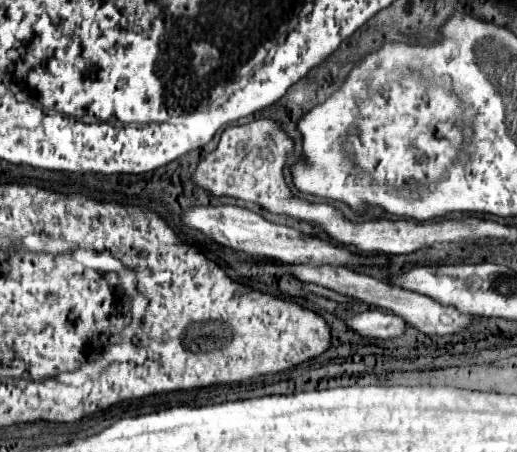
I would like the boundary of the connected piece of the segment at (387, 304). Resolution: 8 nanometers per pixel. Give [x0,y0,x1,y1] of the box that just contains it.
[247,256,475,336]

